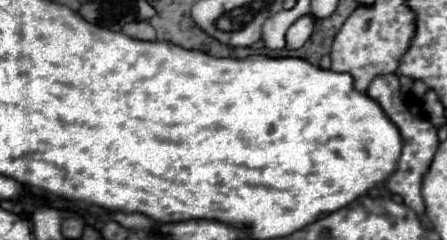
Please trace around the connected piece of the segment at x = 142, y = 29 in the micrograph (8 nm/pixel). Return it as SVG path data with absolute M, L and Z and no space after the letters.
M134 22L134 24L126 24L126 28L122 28L122 32L130 38L136 38L136 40L156 40L156 32L154 28L150 26L150 22Z

